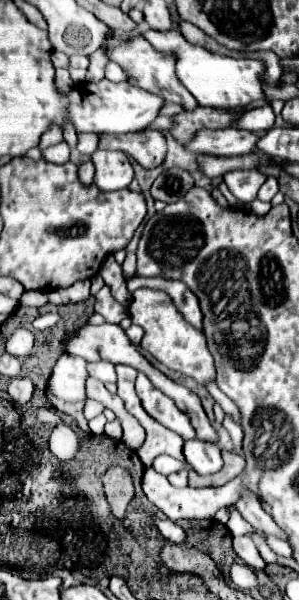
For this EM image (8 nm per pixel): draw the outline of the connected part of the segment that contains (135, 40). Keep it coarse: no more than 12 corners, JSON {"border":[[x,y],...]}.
{"border":[[140,35],[106,41],[110,59],[132,85],[188,111],[190,91],[176,77],[176,59]]}

